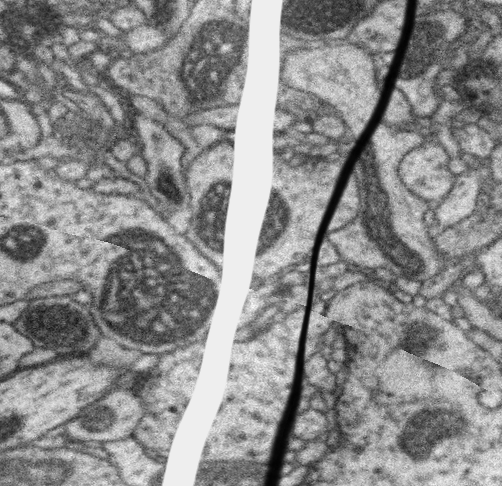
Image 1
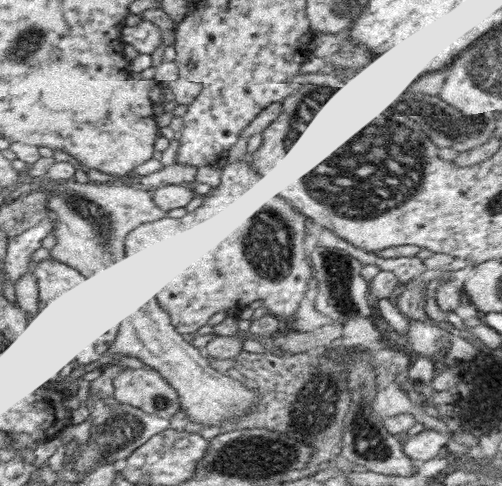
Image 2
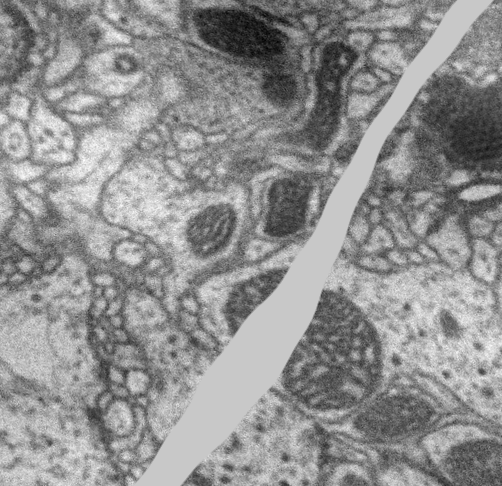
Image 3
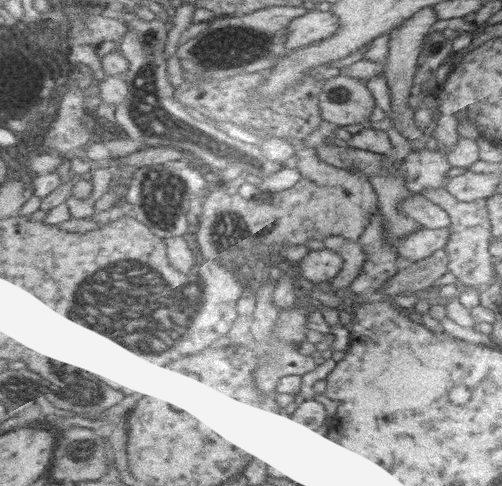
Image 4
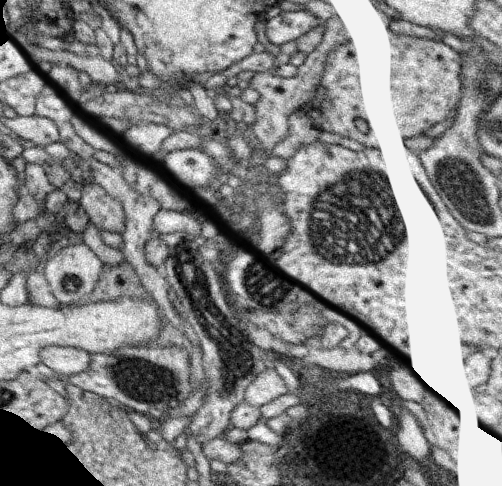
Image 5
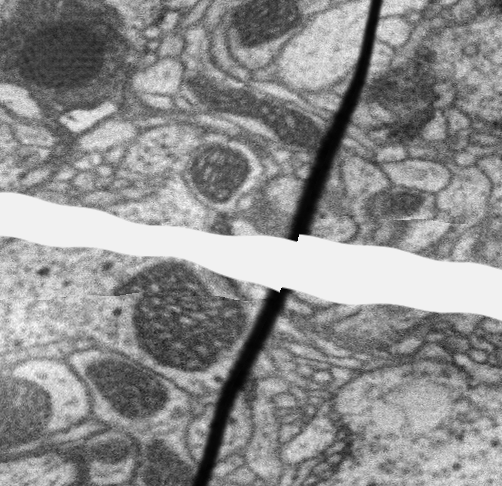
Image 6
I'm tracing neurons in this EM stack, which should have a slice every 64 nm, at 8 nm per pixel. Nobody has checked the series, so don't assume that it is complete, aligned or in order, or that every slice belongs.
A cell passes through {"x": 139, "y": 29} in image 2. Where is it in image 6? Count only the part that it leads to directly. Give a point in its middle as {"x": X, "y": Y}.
{"x": 320, "y": 432}

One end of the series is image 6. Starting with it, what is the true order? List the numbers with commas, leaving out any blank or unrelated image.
6, 5, 4, 3, 2, 1

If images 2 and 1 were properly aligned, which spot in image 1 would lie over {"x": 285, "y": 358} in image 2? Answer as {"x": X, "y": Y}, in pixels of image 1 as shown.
{"x": 231, "y": 104}

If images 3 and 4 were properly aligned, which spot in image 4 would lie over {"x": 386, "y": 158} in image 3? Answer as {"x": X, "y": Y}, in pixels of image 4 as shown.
{"x": 96, "y": 122}

